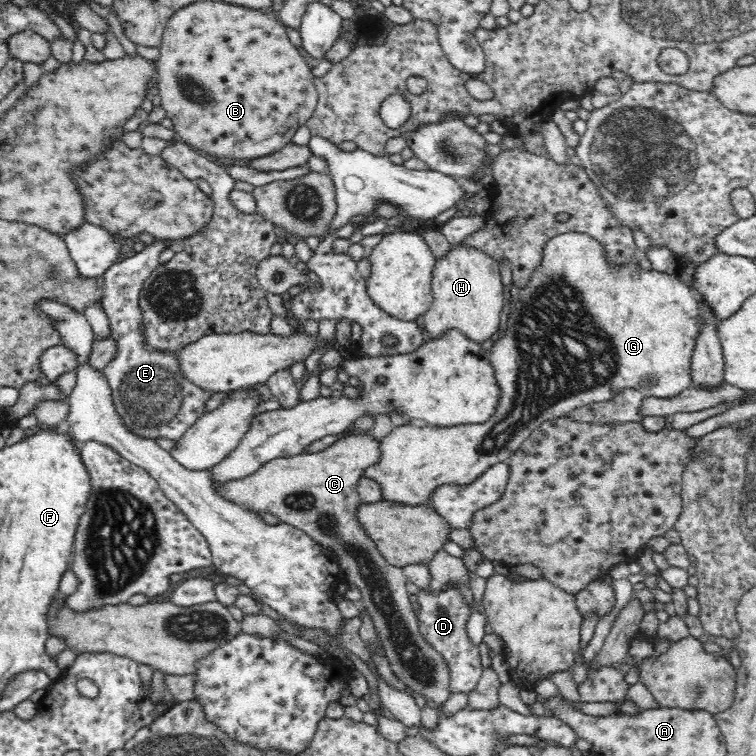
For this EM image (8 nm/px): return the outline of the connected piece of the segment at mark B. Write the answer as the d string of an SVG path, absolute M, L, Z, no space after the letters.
M220 1L194 2L170 16L159 49L161 54L157 59L154 91L160 94L161 107L166 111L167 117L174 123L176 138L187 142L194 149L198 149L217 161L242 163L247 159L260 158L278 152L280 148L291 142L293 133L300 126L304 126L315 111L319 96L313 81L313 72L306 65L306 59L290 43L286 29L281 25L281 22L273 16L262 13L260 9L249 9Z

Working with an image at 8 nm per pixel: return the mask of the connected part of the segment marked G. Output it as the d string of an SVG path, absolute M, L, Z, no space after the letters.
M564 233L551 238L544 247L541 265L532 273L529 283L519 290L518 302L512 306L507 319L507 330L503 338L487 346L489 349L489 359L496 374L496 381L502 391L502 398L498 404L498 410L494 418L484 424L458 425L451 427L432 427L425 424L415 423L408 426L394 427L392 432L380 441L382 447L381 459L375 465L369 466L365 470L364 476L374 479L380 485L382 491L382 502L398 504L399 506L432 506L431 496L437 488L444 485L458 485L460 487L472 484L478 477L486 472L496 463L507 462L509 457L521 448L521 445L530 437L544 421L556 419L572 413L578 408L594 403L610 402L612 398L626 388L638 390L643 397L655 397L668 399L681 394L684 390L691 388L692 374L691 362L694 356L695 346L698 335L701 333L703 325L703 313L699 307L699 297L693 292L692 288L682 282L675 275L639 269L639 265L634 263L627 264L621 269L614 269L608 265L604 257L604 247L596 239L586 235L586 233Z

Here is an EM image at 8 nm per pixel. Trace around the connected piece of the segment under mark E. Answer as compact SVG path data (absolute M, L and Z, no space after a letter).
M155 239L139 253L106 268L102 276L104 288L101 302L110 321L111 335L116 339L117 351L102 373L110 383L118 416L134 434L154 440L166 438L173 443L182 438L203 416L211 392L204 391L183 378L172 352L144 350L139 294L144 281L160 265L161 252L168 249L168 246L169 242Z

